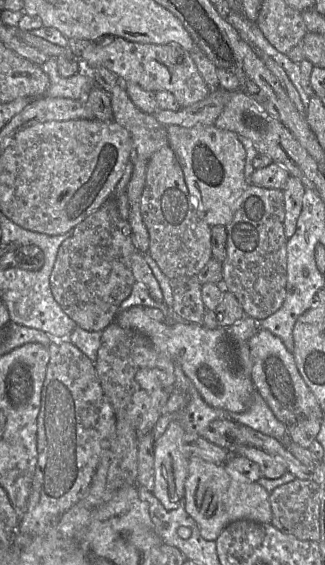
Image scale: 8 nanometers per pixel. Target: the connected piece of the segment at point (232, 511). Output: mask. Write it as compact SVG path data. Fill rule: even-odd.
M189 458L184 507L197 523L201 536L208 541L216 541L222 530L237 520L258 523L271 523L272 520L269 492L263 486L231 473L224 464L201 458Z

